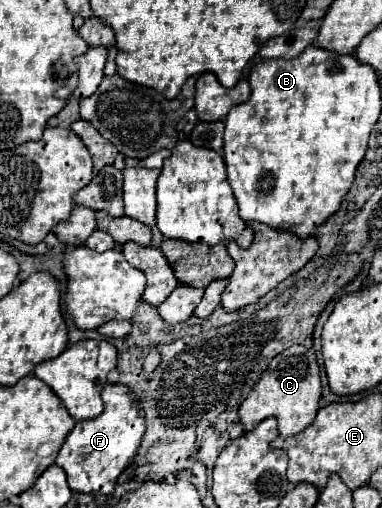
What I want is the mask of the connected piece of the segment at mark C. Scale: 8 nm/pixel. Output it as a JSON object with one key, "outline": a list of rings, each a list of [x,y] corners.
{"outline":[[[296,344],[278,354],[276,358],[272,358],[268,370],[260,376],[254,390],[238,408],[238,420],[242,422],[244,430],[254,430],[262,420],[274,416],[278,420],[278,434],[282,438],[288,438],[308,428],[314,422],[318,408],[320,408],[320,366],[316,362],[312,348]]]}

